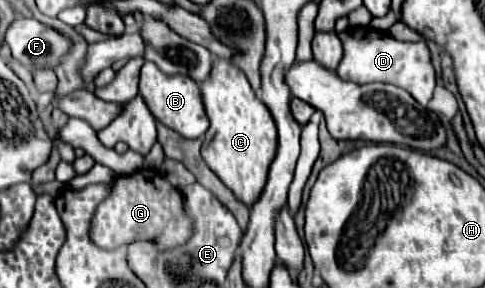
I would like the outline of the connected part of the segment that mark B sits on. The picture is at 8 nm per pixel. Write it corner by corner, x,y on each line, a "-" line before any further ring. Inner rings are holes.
144,62
140,70
140,94
146,98
146,104
150,106
156,120
170,126
172,130
178,130
178,134
186,138
200,138
208,130
208,118
202,106
198,84
192,78
186,78
186,74
170,76
156,68
154,62

